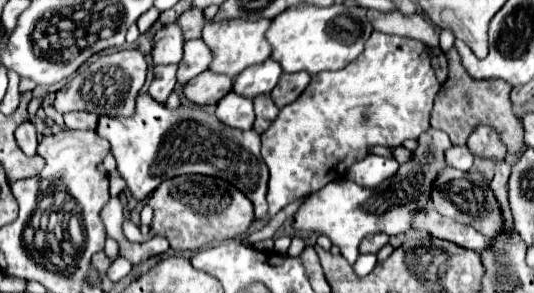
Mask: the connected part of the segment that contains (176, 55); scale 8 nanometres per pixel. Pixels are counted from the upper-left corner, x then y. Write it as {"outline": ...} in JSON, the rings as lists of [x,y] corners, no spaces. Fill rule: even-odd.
{"outline":[[[177,23],[163,25],[153,37],[153,61],[155,65],[169,65],[169,63],[179,63],[183,57],[183,31]]]}

